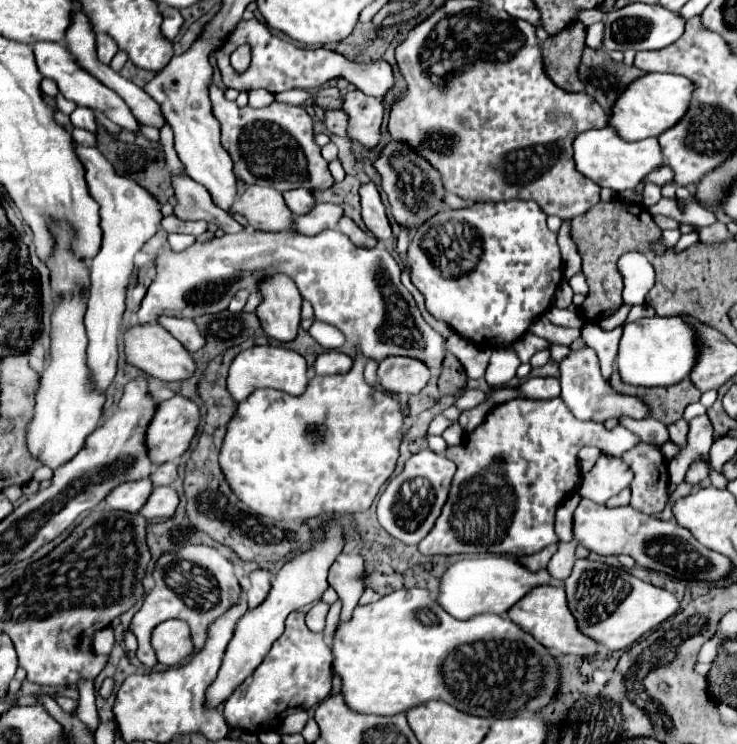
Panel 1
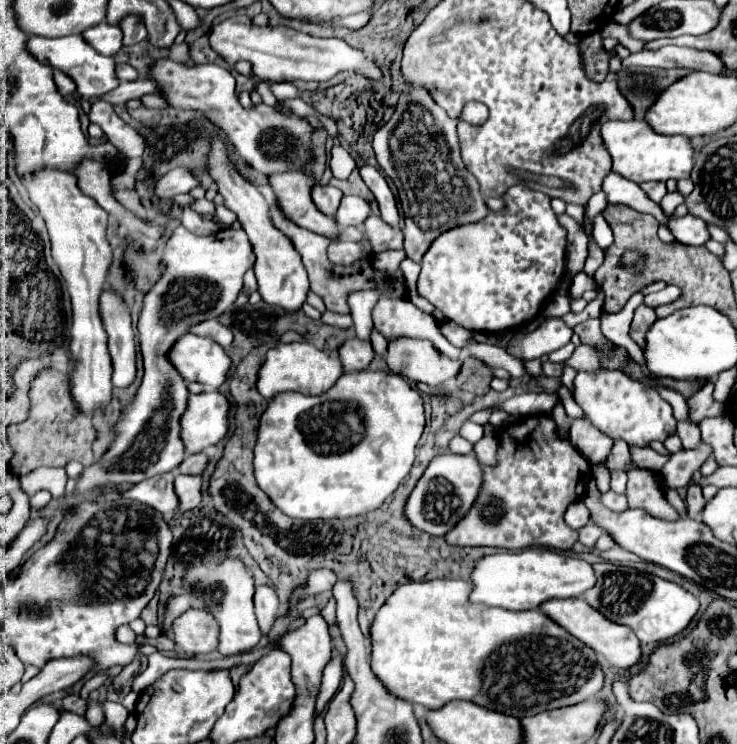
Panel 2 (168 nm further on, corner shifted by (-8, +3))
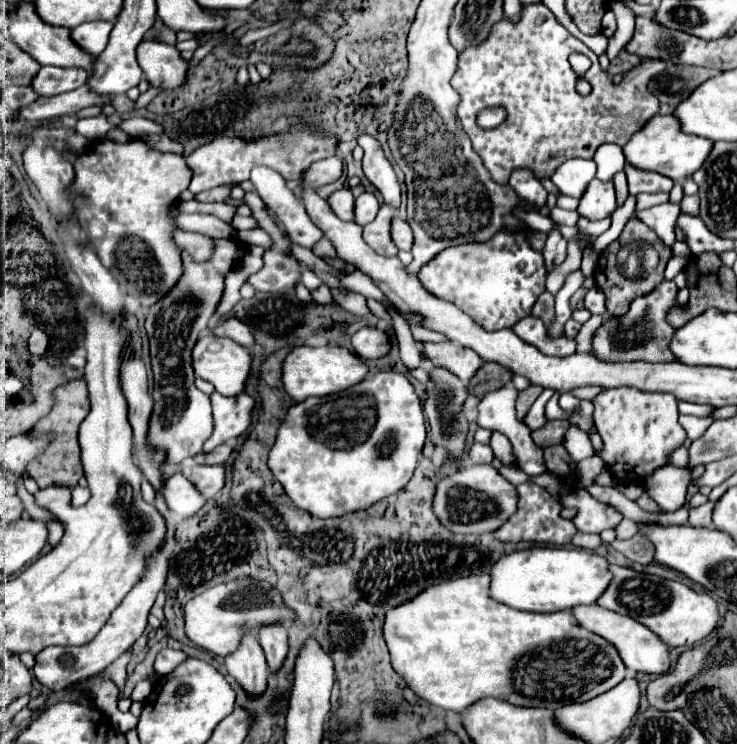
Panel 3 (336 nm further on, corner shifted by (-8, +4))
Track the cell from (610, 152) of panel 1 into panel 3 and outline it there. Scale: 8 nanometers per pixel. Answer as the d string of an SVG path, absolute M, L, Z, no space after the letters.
M655 115L641 127L641 131L631 135L631 139L623 145L623 153L629 165L643 171L655 171L659 175L665 175L677 181L677 179L691 177L697 171L697 167L701 167L701 163L705 161L705 155L709 155L711 151L711 145L713 141L709 139L681 133L677 127L677 121L671 115Z

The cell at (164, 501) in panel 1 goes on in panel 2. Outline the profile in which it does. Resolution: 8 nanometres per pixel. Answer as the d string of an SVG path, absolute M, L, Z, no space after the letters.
M177 474L175 476L175 492L179 496L179 508L181 510L193 510L201 502L201 486L203 486L203 476L187 476L187 474Z

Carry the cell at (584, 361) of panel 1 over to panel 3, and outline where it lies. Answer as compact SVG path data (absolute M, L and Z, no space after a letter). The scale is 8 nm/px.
M633 387L603 389L593 399L593 421L603 437L599 457L617 479L643 479L667 463L667 455L681 447L685 431L677 423L677 399L669 393L649 393Z

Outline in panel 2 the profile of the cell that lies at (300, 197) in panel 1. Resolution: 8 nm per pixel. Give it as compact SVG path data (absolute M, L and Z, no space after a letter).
M315 186L313 192L311 192L311 198L313 202L317 204L317 208L321 208L323 214L327 216L335 216L339 204L341 204L341 198L343 198L343 192L335 186Z

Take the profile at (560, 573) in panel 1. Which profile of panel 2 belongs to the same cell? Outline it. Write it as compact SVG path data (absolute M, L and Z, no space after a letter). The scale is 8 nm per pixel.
M587 522L581 530L579 530L579 542L583 542L585 546L595 546L597 538L603 534L603 528L599 528L593 522Z

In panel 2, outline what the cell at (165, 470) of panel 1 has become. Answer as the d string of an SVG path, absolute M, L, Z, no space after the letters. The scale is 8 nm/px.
M205 452L201 454L193 454L193 456L187 456L181 466L179 466L179 472L181 474L201 474L209 464L209 456Z

